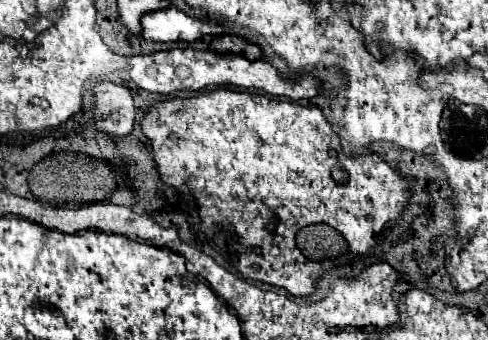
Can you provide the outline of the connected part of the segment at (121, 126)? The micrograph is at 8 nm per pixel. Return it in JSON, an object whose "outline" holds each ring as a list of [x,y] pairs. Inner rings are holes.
{"outline":[[[103,81],[95,87],[95,127],[103,133],[129,135],[135,123],[135,105],[123,85]]]}

